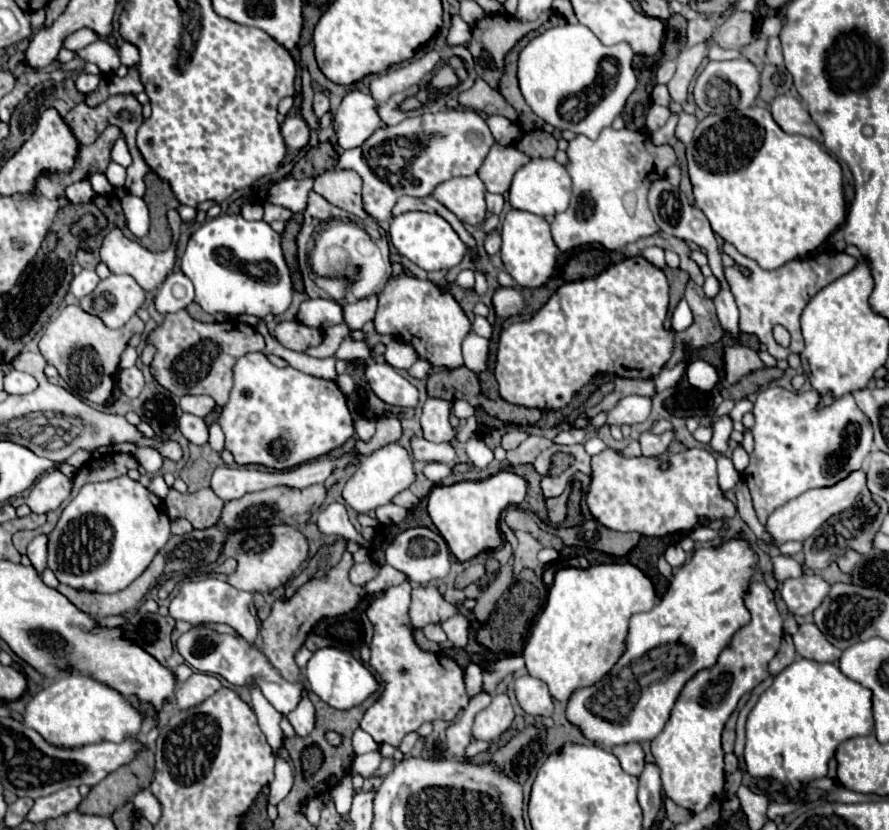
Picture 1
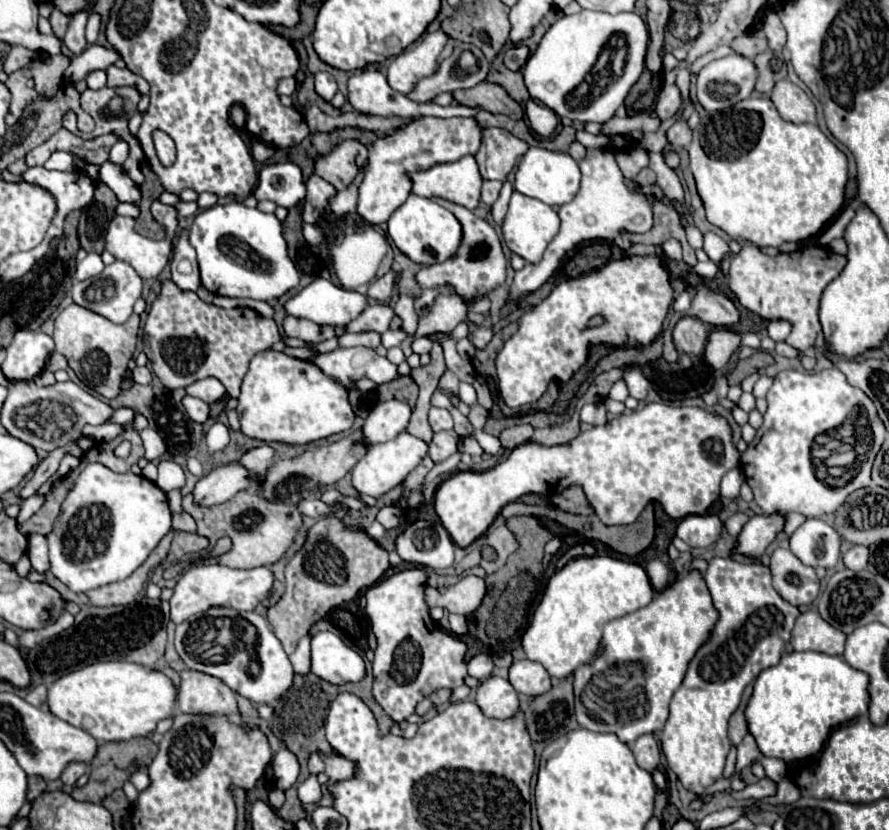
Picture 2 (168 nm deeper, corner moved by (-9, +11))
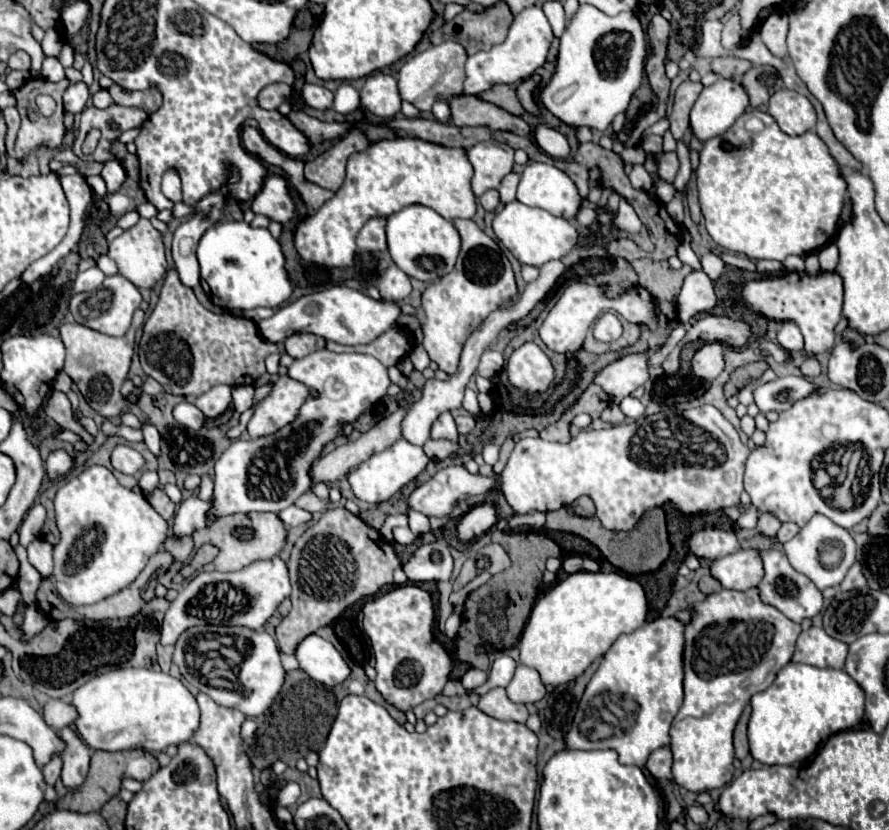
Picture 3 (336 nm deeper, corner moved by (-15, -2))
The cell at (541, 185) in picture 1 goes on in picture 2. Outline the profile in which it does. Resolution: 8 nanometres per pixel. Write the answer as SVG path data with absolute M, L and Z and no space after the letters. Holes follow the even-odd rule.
M529 147L529 151L521 157L517 173L515 173L515 189L519 193L523 193L527 197L535 197L553 207L561 207L561 205L569 203L577 195L579 181L581 181L579 165L571 155L537 149L537 147Z

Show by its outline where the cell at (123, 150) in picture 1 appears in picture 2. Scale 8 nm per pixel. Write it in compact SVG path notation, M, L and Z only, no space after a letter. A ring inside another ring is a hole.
M117 141L117 143L111 147L109 161L115 163L115 165L123 165L125 159L127 159L127 143L125 143L125 141Z

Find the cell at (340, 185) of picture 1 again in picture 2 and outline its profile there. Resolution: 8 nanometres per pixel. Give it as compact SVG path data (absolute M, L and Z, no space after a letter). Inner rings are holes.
M347 139L335 145L327 155L315 157L315 173L329 181L335 189L345 189L357 173L357 165L365 165L367 147L361 141Z

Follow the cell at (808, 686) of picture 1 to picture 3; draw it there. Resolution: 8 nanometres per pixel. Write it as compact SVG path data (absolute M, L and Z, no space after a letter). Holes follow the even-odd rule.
M789 662L767 690L751 698L751 706L751 756L767 766L791 766L811 758L831 734L855 728L865 714L865 694L845 670Z

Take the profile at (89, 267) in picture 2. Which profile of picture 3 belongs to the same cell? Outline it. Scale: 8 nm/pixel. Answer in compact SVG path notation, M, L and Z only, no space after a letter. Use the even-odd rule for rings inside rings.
M93 266L85 272L81 272L73 284L73 292L91 292L95 288L99 288L105 280L105 274L99 270L99 266Z

